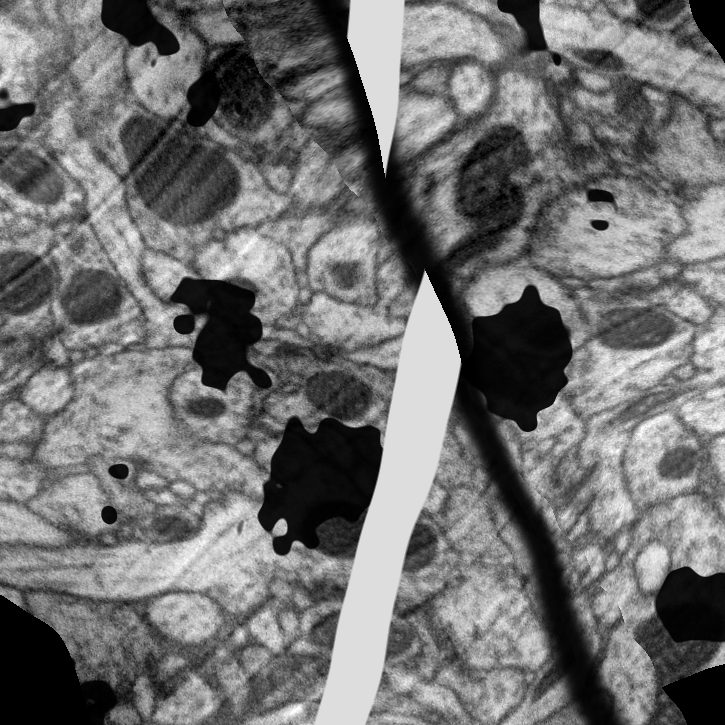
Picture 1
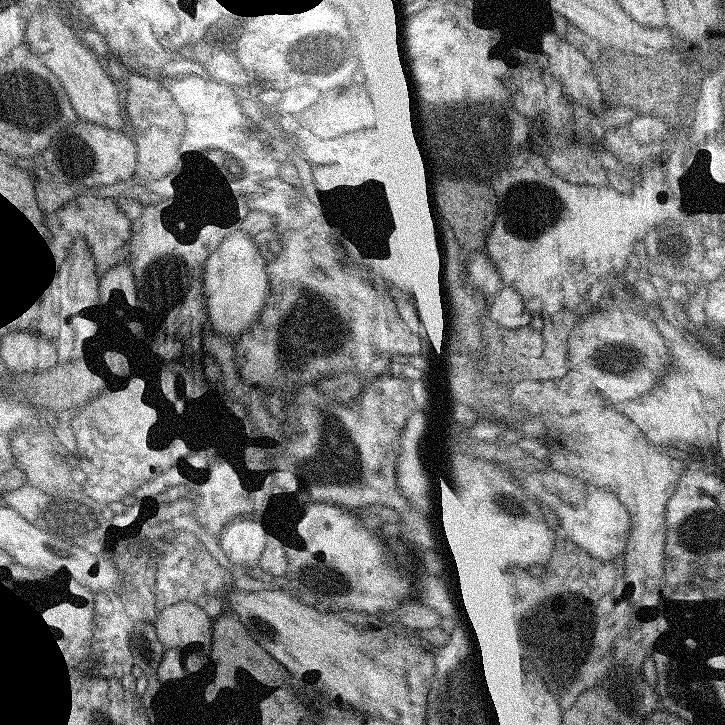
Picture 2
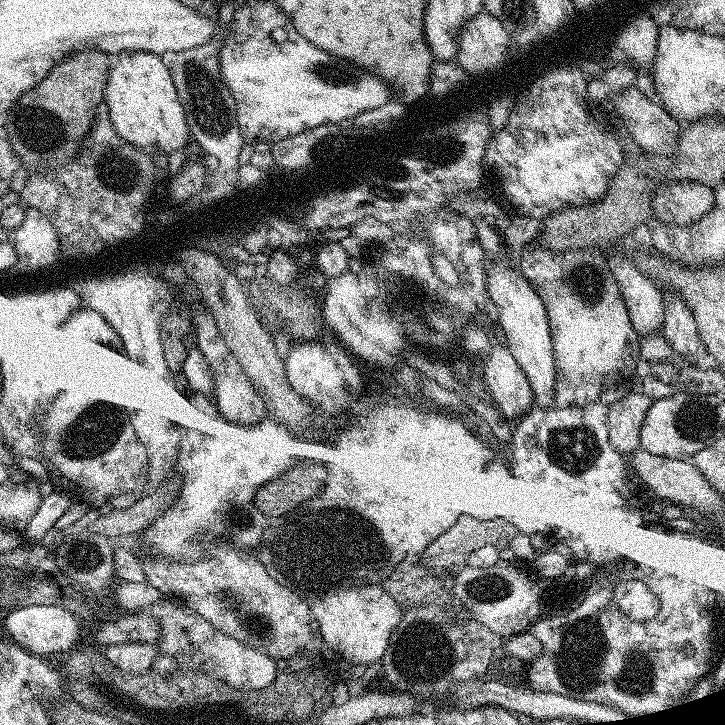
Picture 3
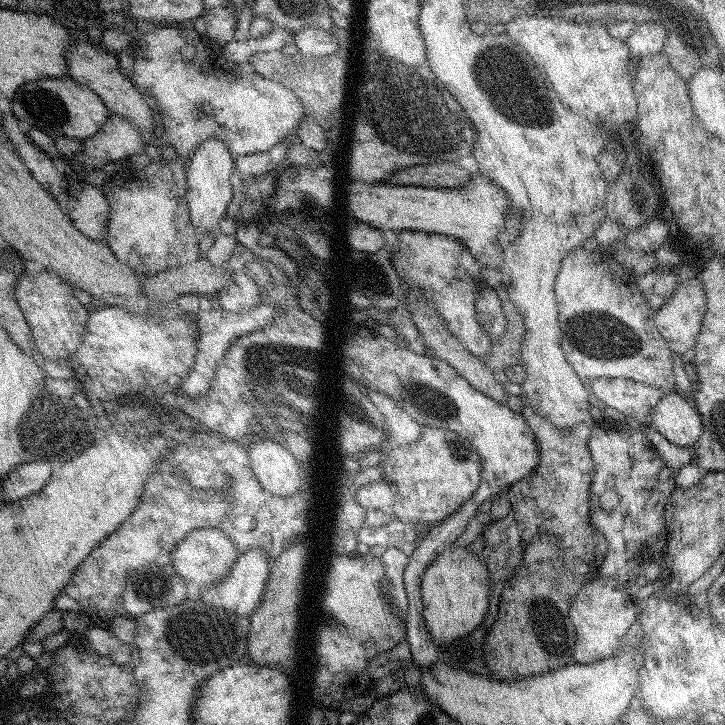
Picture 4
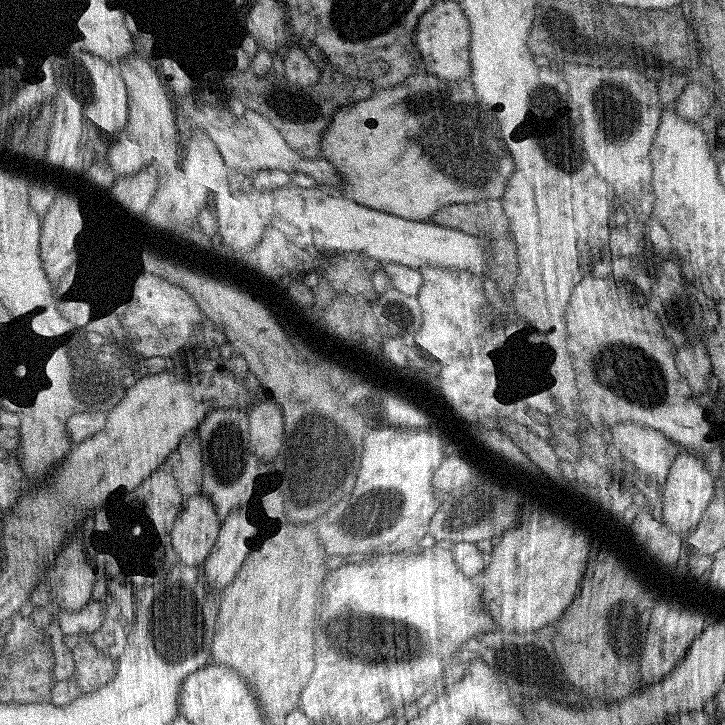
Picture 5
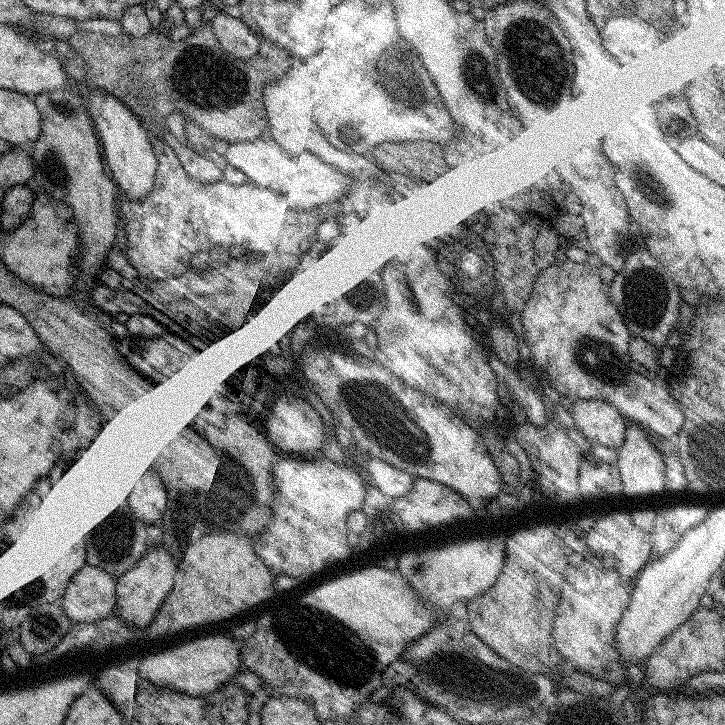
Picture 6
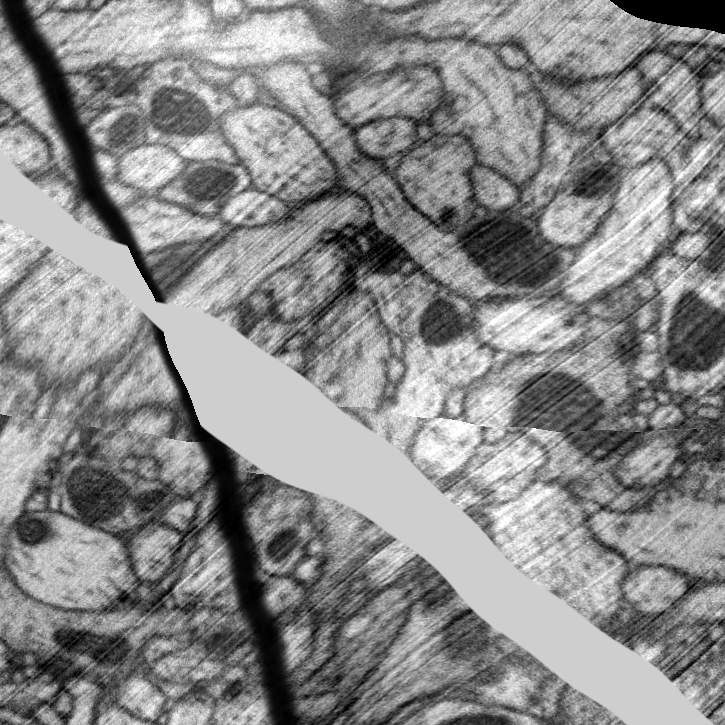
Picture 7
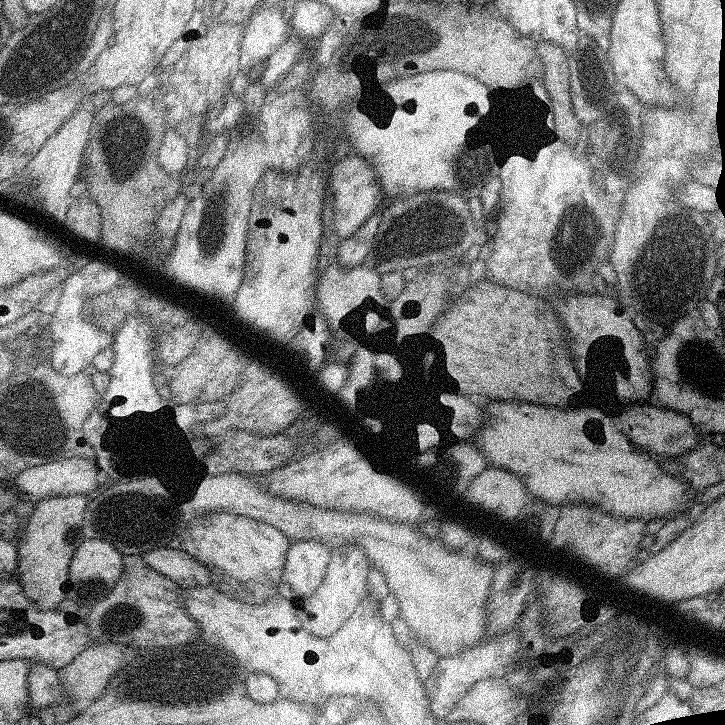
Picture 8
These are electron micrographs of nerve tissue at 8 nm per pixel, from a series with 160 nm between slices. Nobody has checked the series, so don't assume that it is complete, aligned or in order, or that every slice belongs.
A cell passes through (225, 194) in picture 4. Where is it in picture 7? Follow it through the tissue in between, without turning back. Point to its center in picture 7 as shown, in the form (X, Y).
(537, 326)

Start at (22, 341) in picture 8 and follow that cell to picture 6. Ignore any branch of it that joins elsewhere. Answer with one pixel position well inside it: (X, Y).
(153, 75)

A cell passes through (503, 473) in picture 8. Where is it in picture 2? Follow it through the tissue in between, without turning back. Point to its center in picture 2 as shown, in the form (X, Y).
(183, 624)

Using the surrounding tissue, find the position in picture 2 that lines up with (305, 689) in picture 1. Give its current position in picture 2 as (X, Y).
(616, 63)

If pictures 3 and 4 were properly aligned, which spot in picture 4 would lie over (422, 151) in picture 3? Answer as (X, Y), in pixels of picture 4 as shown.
(273, 397)

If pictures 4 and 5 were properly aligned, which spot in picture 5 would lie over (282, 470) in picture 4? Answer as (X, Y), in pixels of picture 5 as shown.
(271, 446)

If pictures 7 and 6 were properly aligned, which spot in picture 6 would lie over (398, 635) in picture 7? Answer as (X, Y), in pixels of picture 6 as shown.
(434, 141)

